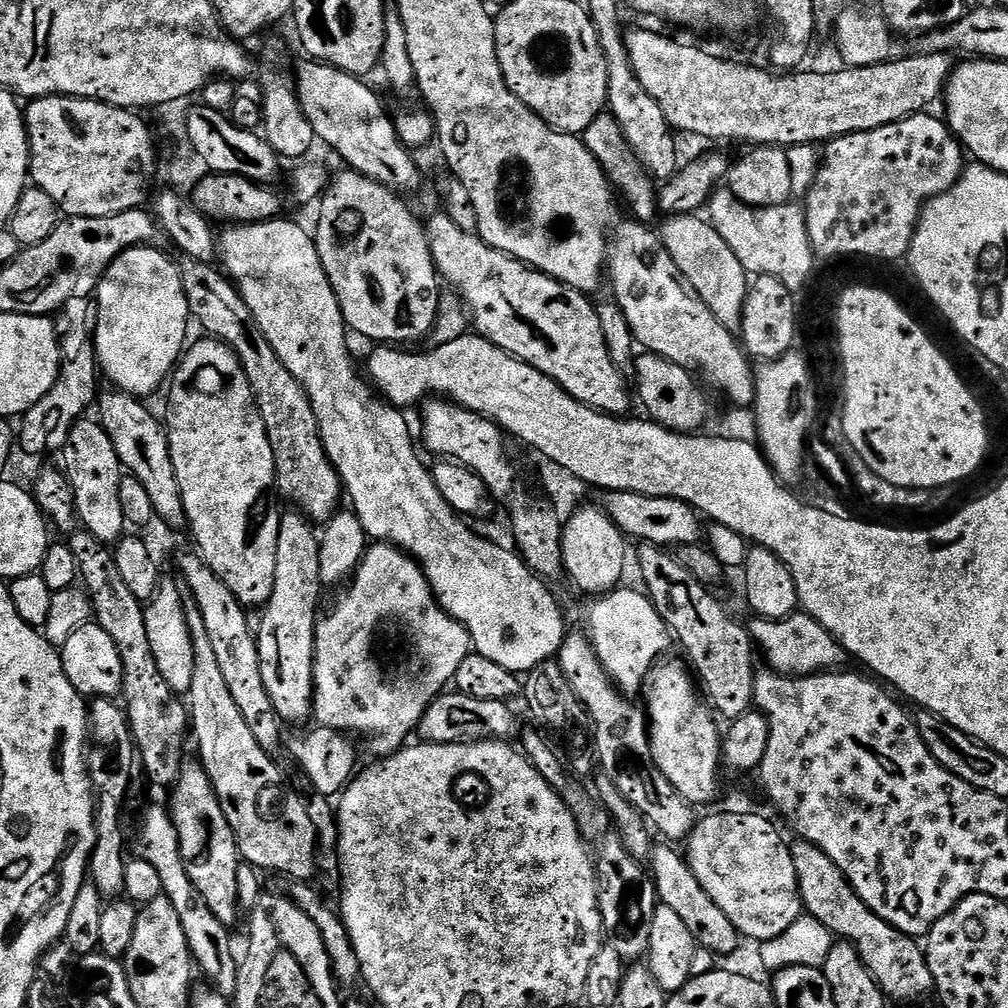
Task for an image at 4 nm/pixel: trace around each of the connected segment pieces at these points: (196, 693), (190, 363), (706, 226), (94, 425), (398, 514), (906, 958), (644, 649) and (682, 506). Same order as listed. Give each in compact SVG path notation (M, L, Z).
M188 598L184 602L184 613L194 646L194 674L190 674L190 690L186 694L190 732L194 737L194 744L196 740L197 750L200 751L198 762L210 778L214 794L222 806L222 814L226 814L226 822L230 822L230 830L234 830L241 861L265 873L281 872L284 876L293 876L291 879L296 882L311 881L311 876L318 872L318 845L317 832L313 822L310 822L305 801L300 796L284 796L273 806L272 816L264 816L263 810L260 809L260 795L279 782L281 765L268 757L265 750L258 746L250 726L246 726L246 718L242 718L241 712L238 711L238 705L234 703L234 697L230 695L230 689L222 675L218 657L214 655L210 637L206 634L202 610L198 610L198 606Z
M203 339L183 353L170 377L166 417L170 458L173 459L174 473L178 478L187 527L192 528L199 555L204 557L210 570L214 570L214 574L218 574L218 578L222 578L222 582L234 590L241 604L263 606L268 603L274 590L274 566L282 515L282 508L276 505L278 492L274 454L268 431L262 422L260 407L256 405L240 360L220 340Z
M696 214L686 216L669 216L658 228L658 235L663 240L674 266L684 275L684 280L694 286L694 294L710 306L710 314L726 326L726 330L739 333L742 326L742 310L748 297L750 274L738 262L738 254L726 246L726 238L707 219L699 220Z
M79 419L69 432L68 441L62 449L64 456L63 471L68 477L68 485L72 487L76 515L83 531L94 534L98 542L115 546L125 535L126 525L122 514L122 505L118 494L122 465L115 453L110 434L103 428L99 419Z
M277 218L267 220L261 224L237 224L233 223L225 232L221 231L218 236L218 252L224 256L224 264L222 268L230 277L233 284L242 294L242 298L246 302L246 306L250 306L250 314L254 314L254 322L258 322L258 326L262 326L262 334L266 334L266 342L270 342L270 346L274 346L274 354L278 354L278 358L282 358L282 366L286 366L286 370L290 370L290 374L294 374L296 381L301 384L306 390L306 394L310 398L310 406L314 406L314 414L318 418L318 426L320 427L320 437L324 443L326 454L330 458L330 462L336 467L336 472L340 475L340 483L343 491L352 499L350 504L351 511L355 512L356 517L362 522L364 532L373 541L383 542L386 544L394 544L397 548L403 548L412 558L420 565L424 571L424 577L430 582L432 593L436 595L436 601L440 603L440 607L445 612L449 612L455 617L460 624L467 629L472 639L472 647L475 655L482 658L490 658L490 662L498 662L498 666L506 666L506 670L517 674L527 674L534 666L538 666L542 662L553 659L556 653L559 652L562 642L566 635L566 627L564 628L564 612L560 609L560 604L556 601L556 596L551 592L549 585L541 580L535 572L528 569L527 562L520 555L519 551L513 550L511 547L503 548L500 544L495 544L492 540L487 540L484 536L479 536L476 532L471 532L462 519L461 513L455 512L453 508L446 502L446 498L442 498L442 494L438 490L438 486L434 482L429 465L423 464L420 461L420 456L416 453L416 448L412 445L412 432L408 429L408 420L401 409L391 405L387 400L381 398L374 391L373 385L356 369L356 364L352 361L352 356L348 353L348 336L350 337L349 329L344 323L344 315L340 309L338 298L334 294L334 290L328 281L326 270L322 266L322 258L316 249L316 241L314 236L302 230L300 223L295 219Z
M797 839L795 843L791 849L803 911L818 918L818 922L822 922L822 926L826 926L833 937L855 946L866 970L874 982L878 982L889 1001L920 1000L928 995L931 997L934 985L925 949L921 945L919 948L916 945L919 943L913 937L902 934L878 918L878 914L874 914L874 910L870 910L870 906L858 898L842 870L838 870L836 863L825 852L818 850L818 846L802 839Z
M624 587L605 592L603 596L591 601L586 631L613 684L621 692L633 694L643 689L649 672L665 655L663 652L673 647L674 640L647 595L643 591L635 592L632 588Z
M604 492L602 507L604 513L618 526L625 537L632 536L644 544L657 546L675 546L678 544L694 544L701 539L701 513L691 508L686 502L674 498L658 498L633 492Z

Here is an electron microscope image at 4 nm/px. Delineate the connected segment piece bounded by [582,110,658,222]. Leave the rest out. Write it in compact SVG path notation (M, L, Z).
M611 111L600 112L598 118L594 118L590 126L586 126L582 139L590 154L594 154L594 158L607 174L613 189L622 197L623 203L632 207L631 215L641 222L652 222L658 216L658 184L628 145L618 118L614 118Z

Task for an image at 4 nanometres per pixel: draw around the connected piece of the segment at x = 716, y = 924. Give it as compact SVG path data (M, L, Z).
M664 846L668 848L653 847L650 857L650 875L656 882L656 895L659 903L670 906L670 910L678 913L678 918L686 922L690 929L690 934L694 934L697 945L706 950L715 953L717 957L722 958L727 952L732 952L742 943L742 937L739 930L726 918L726 913L702 890L698 878L690 870L687 861L683 855L675 852L675 847Z

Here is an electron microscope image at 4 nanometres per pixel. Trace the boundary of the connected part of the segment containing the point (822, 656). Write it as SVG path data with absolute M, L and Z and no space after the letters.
M797 610L792 613L791 616L787 616L786 618L782 618L781 620L761 620L759 618L753 619L753 624L750 624L750 635L754 641L755 647L757 649L760 648L764 651L764 656L768 659L767 667L771 669L773 672L779 672L781 674L791 674L793 676L814 676L817 672L827 672L829 670L835 669L837 667L836 664L840 660L840 656L842 657L842 649L840 647L839 642L837 642L829 632L826 631L823 626L818 623L817 620L813 618L813 616L809 616L807 612L803 610Z

